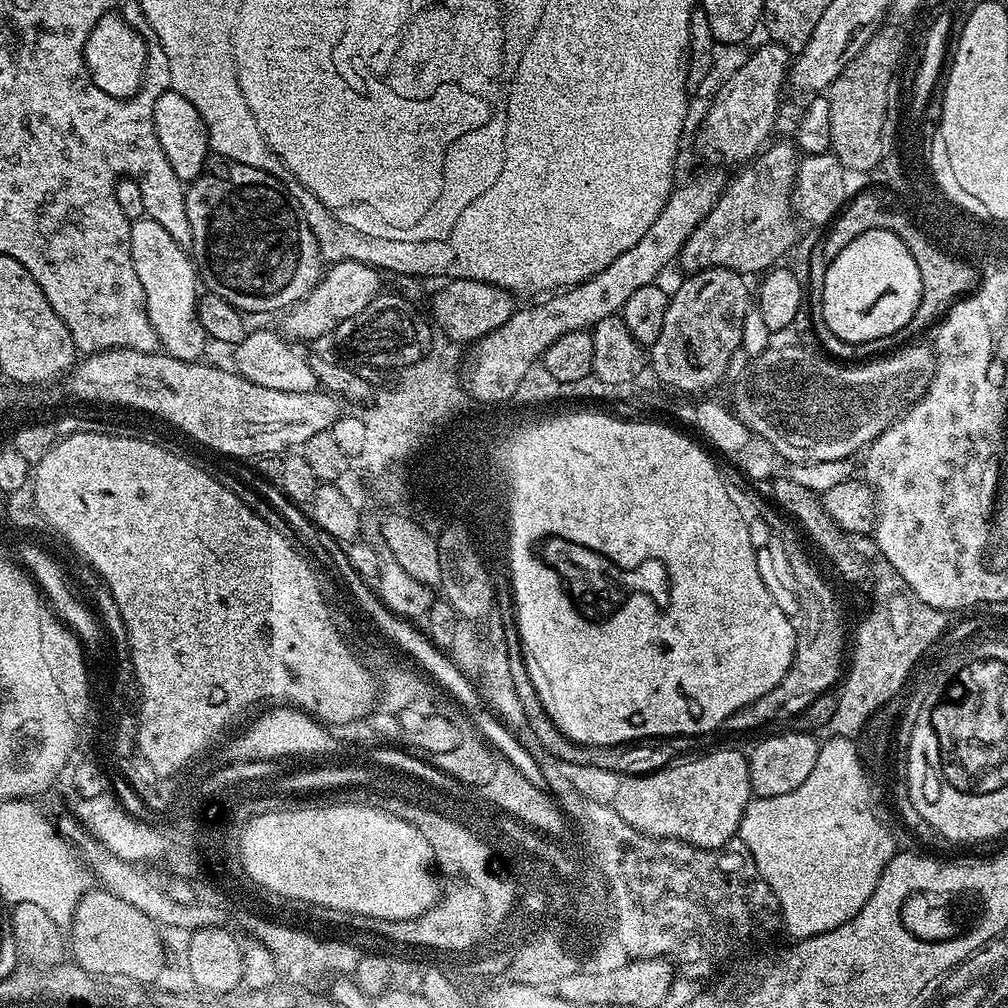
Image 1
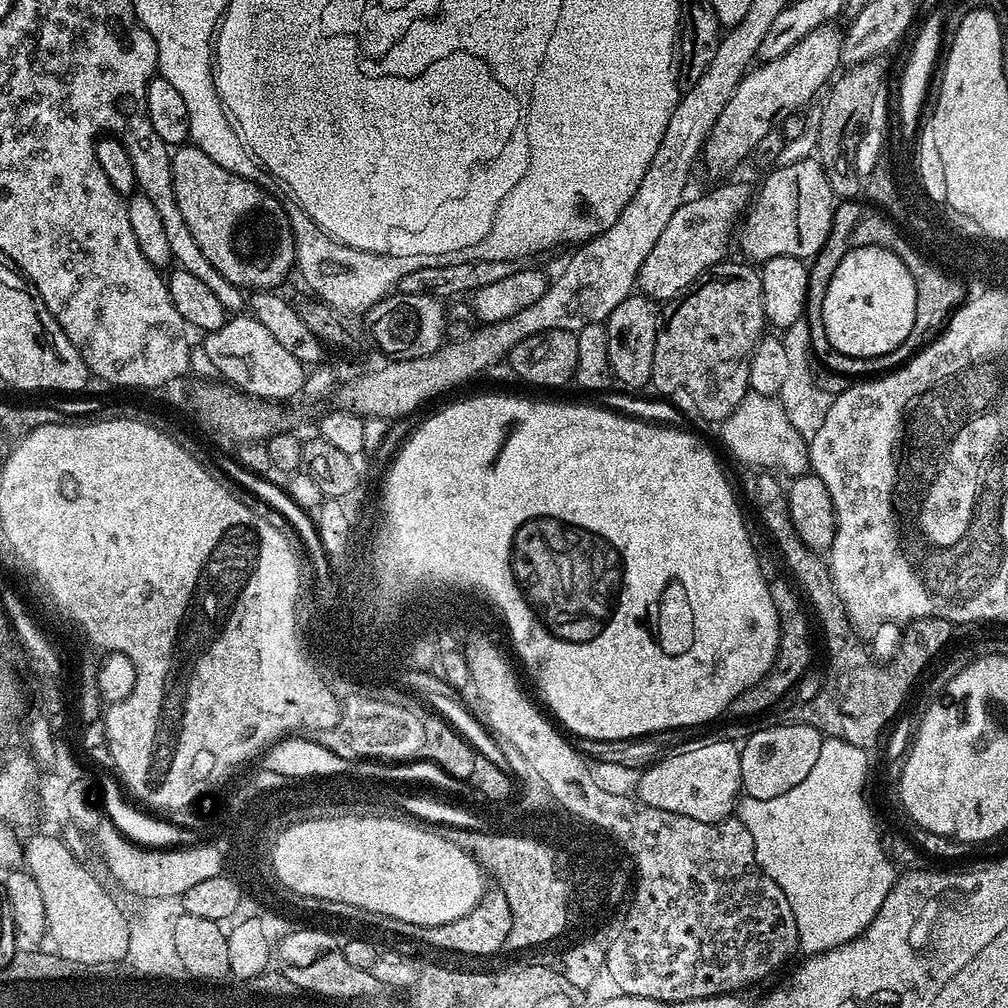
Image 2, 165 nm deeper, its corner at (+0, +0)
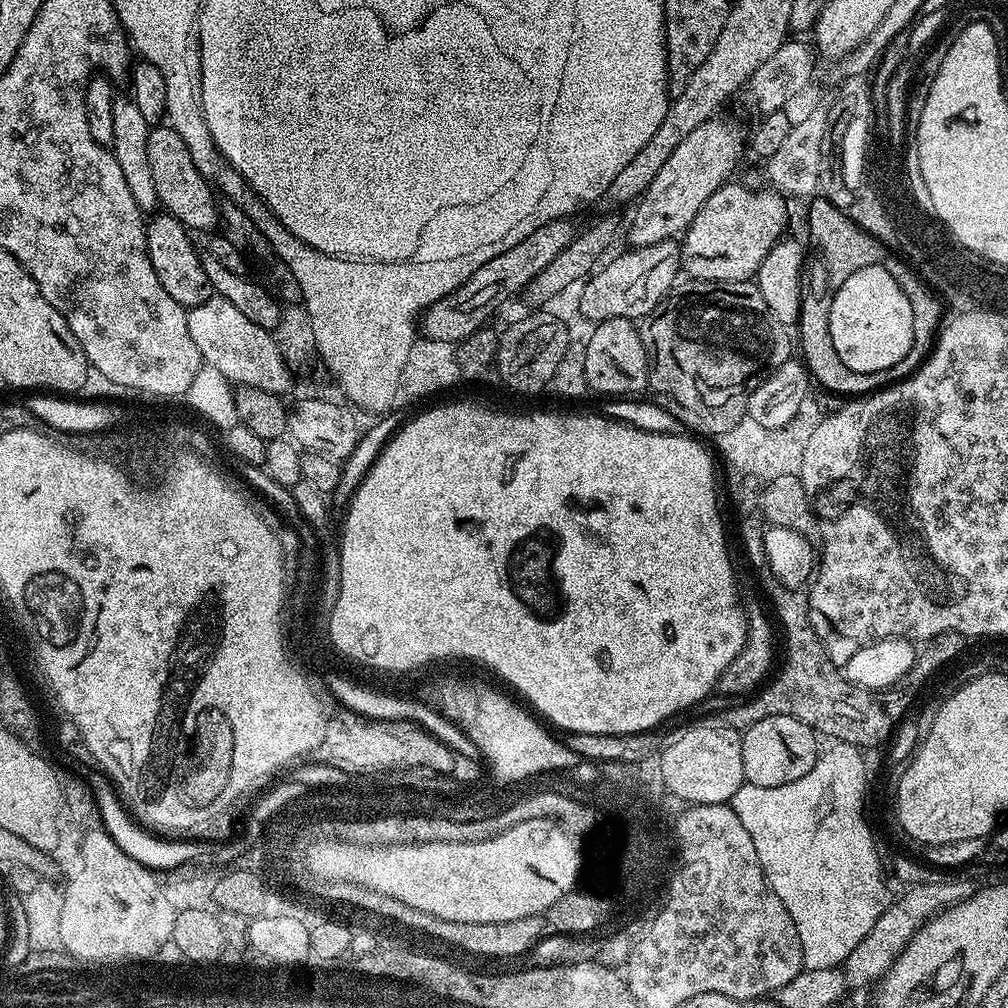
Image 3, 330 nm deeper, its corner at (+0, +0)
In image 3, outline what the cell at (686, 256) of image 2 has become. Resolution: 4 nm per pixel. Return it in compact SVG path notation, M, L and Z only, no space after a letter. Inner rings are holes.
M663 240L645 248L629 247L627 251L592 272L580 288L585 287L580 292L580 312L591 322L610 318L639 321L664 300L677 283L676 275L681 275L682 248L676 240Z

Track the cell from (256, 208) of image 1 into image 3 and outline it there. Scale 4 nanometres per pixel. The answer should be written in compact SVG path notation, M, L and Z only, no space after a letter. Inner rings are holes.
M170 126L153 127L148 134L146 150L150 153L150 171L154 178L154 190L158 190L159 207L167 215L178 218L178 222L182 222L193 233L211 233L211 228L215 229L221 223L217 193L209 184L201 165L190 158L190 150L186 142L182 142L180 133Z

